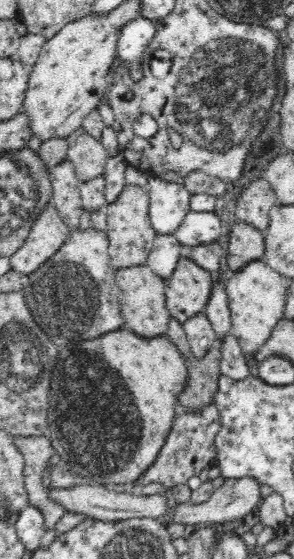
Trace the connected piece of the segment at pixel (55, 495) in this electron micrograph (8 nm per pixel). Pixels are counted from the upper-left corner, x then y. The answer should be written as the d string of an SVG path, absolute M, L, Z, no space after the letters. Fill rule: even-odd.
M79 484L72 488L54 488L50 486L47 495L56 504L61 504L67 512L76 512L76 514L83 514L90 519L101 521L121 521L148 517L159 520L164 518L166 512L168 512L167 498L163 492L146 496L138 491L122 491L103 485Z

